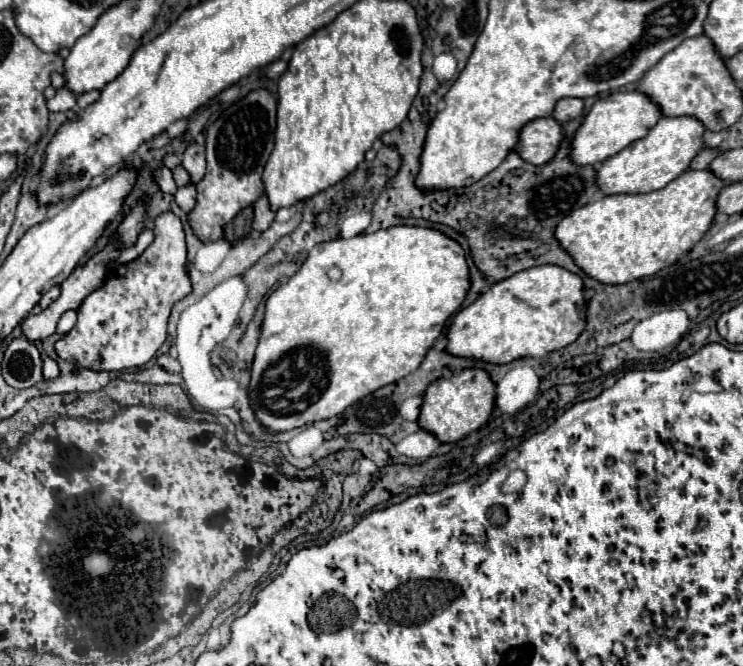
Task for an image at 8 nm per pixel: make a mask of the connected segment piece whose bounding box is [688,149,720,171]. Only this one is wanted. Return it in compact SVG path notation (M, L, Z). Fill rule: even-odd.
M702 149L694 159L692 159L692 163L688 165L688 171L692 171L692 169L706 169L708 165L710 165L710 161L718 155L720 151L716 151L716 149Z

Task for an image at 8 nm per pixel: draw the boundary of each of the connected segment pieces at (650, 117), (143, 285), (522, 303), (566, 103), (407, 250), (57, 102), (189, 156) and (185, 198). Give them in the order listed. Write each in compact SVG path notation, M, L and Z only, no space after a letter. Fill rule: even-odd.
M618 91L606 97L600 97L584 121L580 123L572 143L570 143L570 161L576 165L598 165L608 157L620 153L630 143L646 137L646 133L658 123L662 117L658 105L654 105L646 95L638 91Z
M174 213L158 215L154 221L152 245L138 259L112 269L104 285L82 301L82 305L78 307L76 327L70 333L66 333L66 337L60 337L60 341L56 343L58 355L74 363L78 369L90 367L96 371L120 371L148 363L156 355L160 345L166 341L166 323L172 305L192 291L186 263L188 261L186 261L186 241L184 241L182 221Z
M540 265L538 269L526 269L508 277L506 281L494 283L486 293L482 293L472 305L464 307L452 319L446 331L446 353L454 357L480 359L494 365L504 365L522 357L544 357L554 349L562 349L582 333L582 309L584 309L584 287L576 273L558 269L554 265Z
M572 97L560 99L560 101L554 105L552 117L554 117L556 121L560 121L560 123L568 123L568 121L572 121L572 119L576 119L576 117L582 115L582 107L584 107L582 99L572 99Z
M396 225L390 229L380 229L376 233L362 233L358 237L352 239L332 239L326 241L322 245L316 245L306 261L302 263L302 267L286 281L282 283L266 301L266 311L264 311L264 321L260 327L260 337L258 337L258 347L254 353L254 363L252 363L252 373L250 373L250 385L248 385L248 399L250 399L250 407L258 419L258 423L268 431L268 433L282 433L288 429L296 429L314 421L322 421L322 419L330 419L340 415L342 411L346 411L352 403L356 403L358 399L378 391L380 387L386 387L402 377L406 377L408 373L416 371L418 365L422 363L426 351L434 345L434 341L438 339L438 335L444 329L444 323L458 311L458 307L462 305L466 293L470 289L470 273L468 273L468 265L464 259L464 251L462 247L452 241L450 237L442 235L436 229L422 229L422 227L406 227L406 225ZM336 265L342 269L342 277L340 281L330 281L326 271Z
M62 87L56 91L54 99L48 101L48 109L50 111L70 111L76 105L76 93L72 93L68 87Z
M190 143L184 151L184 157L182 157L182 165L184 169L188 171L192 183L198 183L202 181L204 173L206 173L206 159L204 159L204 147L198 145L198 143Z
M188 183L188 185L184 185L184 187L178 187L178 191L176 191L176 203L178 203L178 207L184 211L184 213L188 213L194 205L196 205L196 187L192 185L192 183Z

